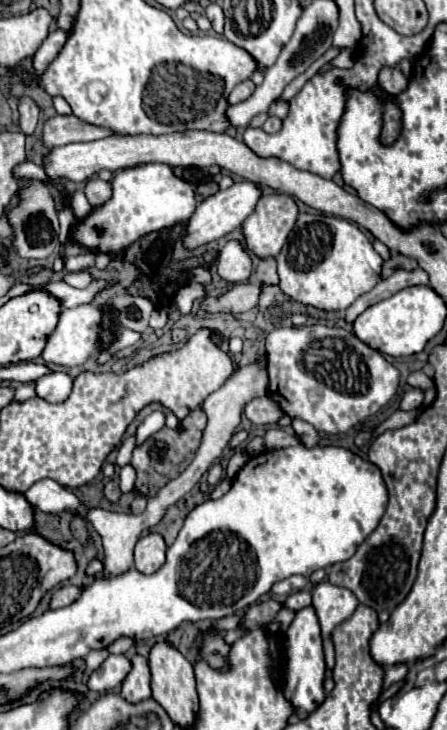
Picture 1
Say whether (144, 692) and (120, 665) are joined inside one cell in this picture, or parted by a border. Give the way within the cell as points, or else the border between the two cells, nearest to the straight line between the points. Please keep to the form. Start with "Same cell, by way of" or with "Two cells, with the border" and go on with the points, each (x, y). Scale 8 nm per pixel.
Two cells, with the border (118, 691), (118, 688), (124, 682), (126, 675), (128, 675), (128, 673), (131, 671), (132, 663), (130, 663), (130, 655)

